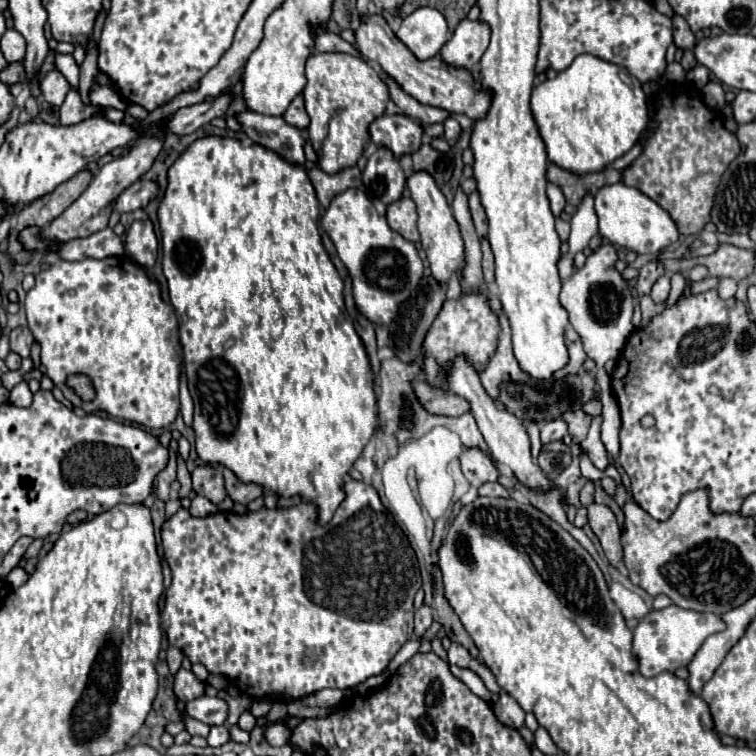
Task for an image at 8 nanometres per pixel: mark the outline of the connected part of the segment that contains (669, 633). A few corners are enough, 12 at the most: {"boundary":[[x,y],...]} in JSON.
{"boundary":[[671,605],[633,631],[641,675],[689,665],[721,631],[713,613]]}

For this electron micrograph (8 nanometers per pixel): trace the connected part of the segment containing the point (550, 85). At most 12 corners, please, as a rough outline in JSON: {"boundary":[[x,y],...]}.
{"boundary":[[589,53],[535,85],[549,161],[601,173],[649,123],[641,83]]}

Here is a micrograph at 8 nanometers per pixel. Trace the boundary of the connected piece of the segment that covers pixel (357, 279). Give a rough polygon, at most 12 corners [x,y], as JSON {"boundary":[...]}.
{"boundary":[[359,189],[321,223],[359,311],[389,325],[423,275],[415,245]]}

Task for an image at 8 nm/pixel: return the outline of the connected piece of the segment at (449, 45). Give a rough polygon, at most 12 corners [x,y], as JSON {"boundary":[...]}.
{"boundary":[[463,19],[439,51],[447,65],[471,71],[489,37]]}

